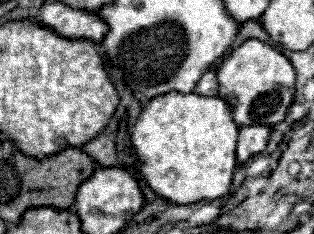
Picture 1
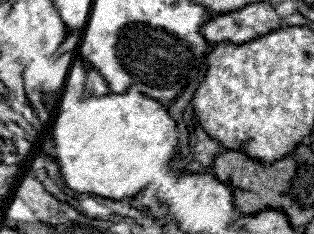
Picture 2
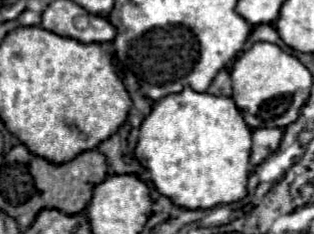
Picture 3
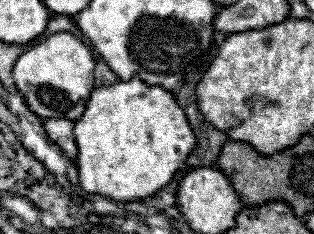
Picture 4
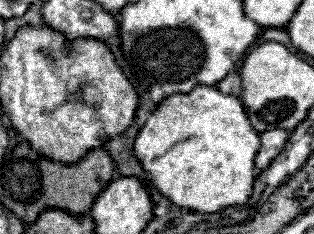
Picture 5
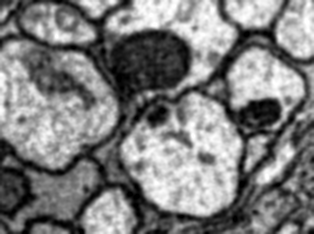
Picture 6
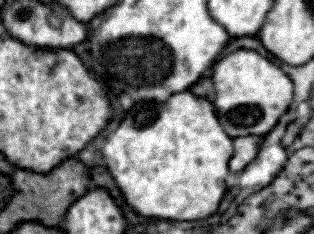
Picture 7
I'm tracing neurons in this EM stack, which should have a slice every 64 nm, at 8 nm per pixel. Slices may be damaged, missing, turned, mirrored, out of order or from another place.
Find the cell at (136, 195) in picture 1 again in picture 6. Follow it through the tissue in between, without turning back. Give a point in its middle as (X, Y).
(108, 223)

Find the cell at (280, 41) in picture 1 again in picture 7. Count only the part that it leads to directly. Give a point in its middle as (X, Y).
(289, 34)

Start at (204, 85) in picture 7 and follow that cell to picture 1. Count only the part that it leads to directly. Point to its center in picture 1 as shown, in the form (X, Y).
(208, 86)

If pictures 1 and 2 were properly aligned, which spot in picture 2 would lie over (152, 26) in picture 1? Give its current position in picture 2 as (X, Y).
(153, 26)

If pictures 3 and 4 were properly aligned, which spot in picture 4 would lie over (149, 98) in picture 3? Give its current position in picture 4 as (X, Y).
(177, 87)

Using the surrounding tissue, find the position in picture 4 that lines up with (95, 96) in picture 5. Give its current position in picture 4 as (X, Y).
(237, 91)

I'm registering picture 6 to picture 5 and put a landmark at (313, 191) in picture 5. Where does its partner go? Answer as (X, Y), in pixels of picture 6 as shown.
(299, 192)

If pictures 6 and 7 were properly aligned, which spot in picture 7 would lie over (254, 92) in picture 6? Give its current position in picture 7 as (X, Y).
(241, 93)

